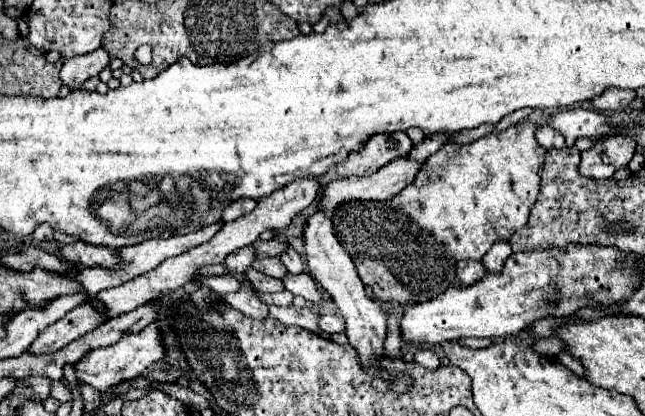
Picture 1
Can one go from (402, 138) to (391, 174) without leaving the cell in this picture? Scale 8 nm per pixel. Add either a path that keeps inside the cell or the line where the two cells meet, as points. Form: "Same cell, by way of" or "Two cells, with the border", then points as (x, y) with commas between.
Two cells, with the border (336, 177), (344, 178), (351, 177), (352, 175), (370, 176), (378, 171), (378, 169), (388, 165), (388, 163), (407, 156)

